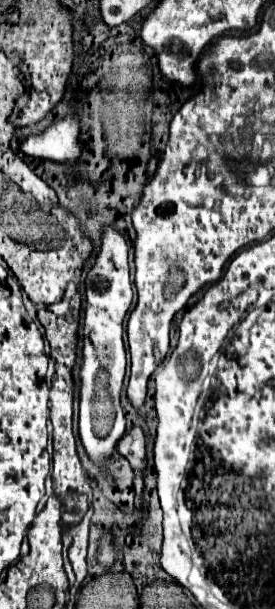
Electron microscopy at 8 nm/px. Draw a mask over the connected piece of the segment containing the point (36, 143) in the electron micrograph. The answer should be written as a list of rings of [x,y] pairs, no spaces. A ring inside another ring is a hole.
[[[76,116],[58,118],[50,126],[50,130],[22,140],[20,150],[24,150],[24,154],[28,156],[48,158],[48,160],[56,160],[66,166],[72,166],[80,158],[80,150],[82,150],[78,144],[78,132],[80,132],[80,126]]]

